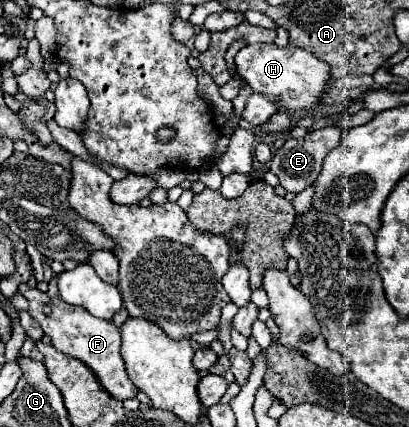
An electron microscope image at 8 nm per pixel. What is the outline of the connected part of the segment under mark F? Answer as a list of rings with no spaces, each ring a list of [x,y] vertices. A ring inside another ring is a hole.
[[[19,285],[19,293],[29,301],[29,315],[41,325],[41,329],[51,337],[53,347],[57,351],[61,351],[63,355],[69,355],[73,359],[83,361],[97,377],[99,385],[117,401],[125,401],[137,395],[135,385],[131,383],[123,357],[119,353],[121,349],[121,339],[119,339],[119,329],[111,323],[111,321],[103,321],[103,319],[95,319],[91,317],[89,311],[83,311],[81,307],[71,307],[69,303],[65,303],[59,297],[49,299],[45,293],[31,289],[29,285]],[[49,305],[51,313],[43,313],[43,307]]]

